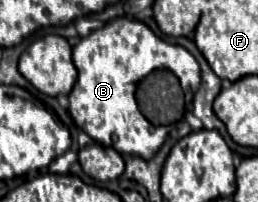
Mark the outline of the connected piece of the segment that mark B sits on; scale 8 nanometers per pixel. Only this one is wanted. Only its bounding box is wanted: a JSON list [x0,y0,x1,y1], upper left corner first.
[69,17,201,160]

